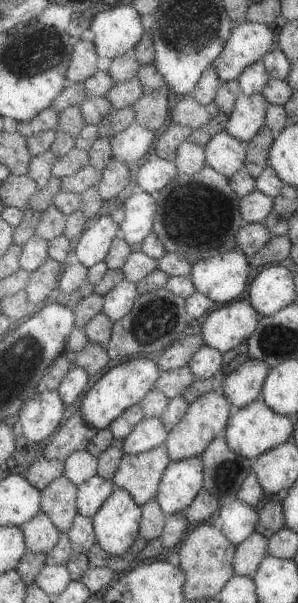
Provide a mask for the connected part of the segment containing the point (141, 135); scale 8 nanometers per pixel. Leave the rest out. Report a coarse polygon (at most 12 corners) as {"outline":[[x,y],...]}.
{"outline":[[138,124],[108,137],[111,158],[130,166],[154,133]]}

